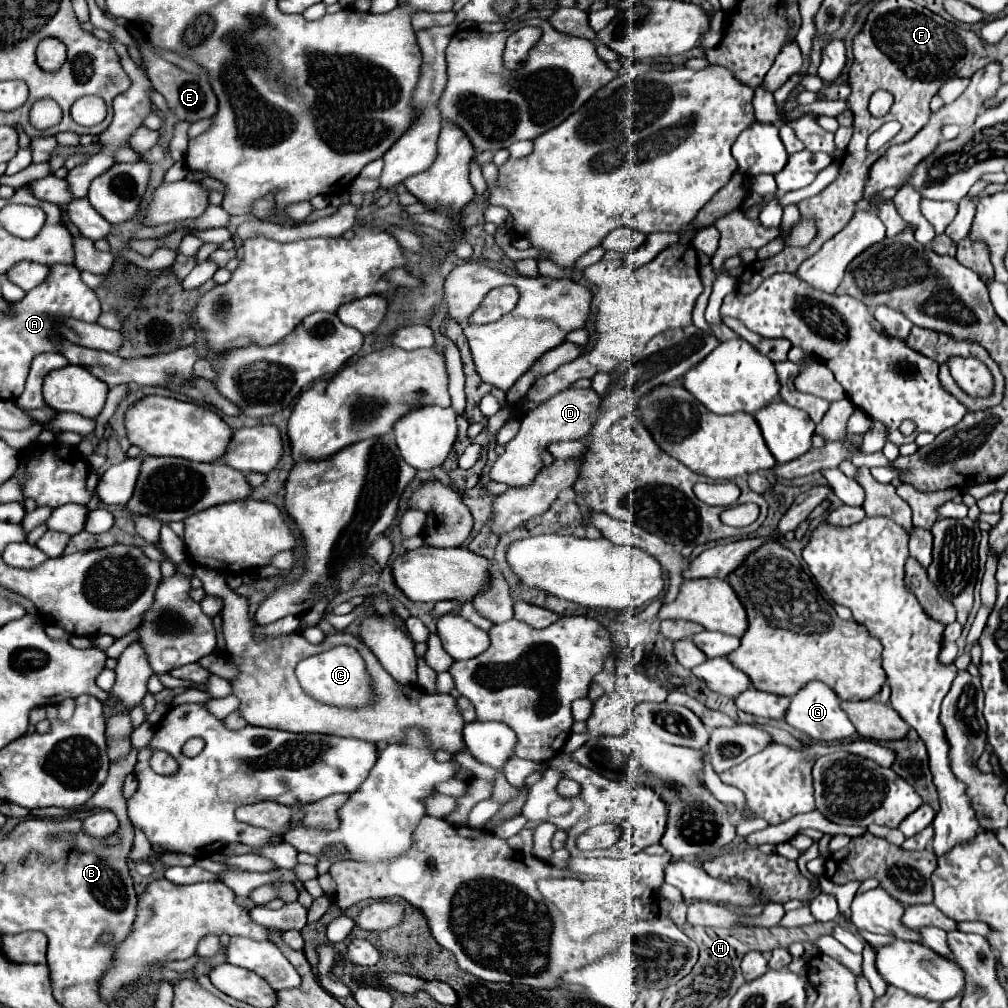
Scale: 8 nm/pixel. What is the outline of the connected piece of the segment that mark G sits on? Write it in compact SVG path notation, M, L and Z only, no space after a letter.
M812 680L812 682L804 684L790 698L790 706L786 708L784 722L790 724L792 728L800 730L800 732L806 732L808 736L812 736L816 740L840 740L840 738L848 738L848 736L856 734L852 722L840 710L840 698L826 684L822 684L818 680Z

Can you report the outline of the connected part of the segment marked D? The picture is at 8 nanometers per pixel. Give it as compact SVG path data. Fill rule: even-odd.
M562 390L556 396L552 396L546 402L540 402L538 406L534 406L532 410L524 412L520 418L520 430L518 434L506 444L506 452L502 456L498 456L498 460L494 462L492 470L490 470L490 478L494 482L504 482L508 486L526 486L530 484L542 464L542 452L548 450L550 444L560 442L560 440L580 440L584 438L592 424L594 418L598 414L600 408L600 396L594 390Z

